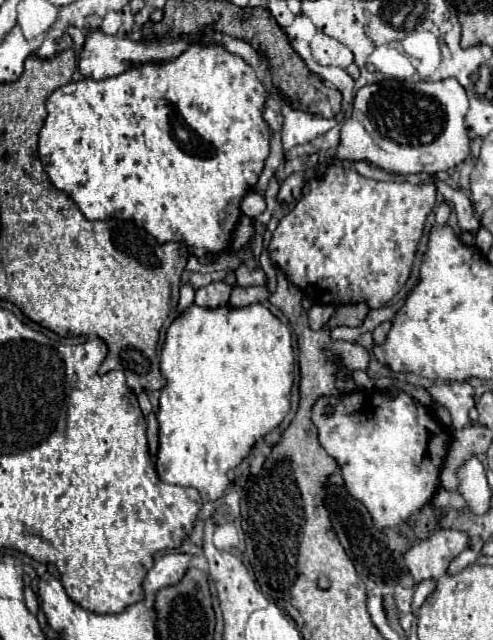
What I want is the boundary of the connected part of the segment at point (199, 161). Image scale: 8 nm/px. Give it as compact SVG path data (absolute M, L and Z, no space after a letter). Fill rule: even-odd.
M196 43L196 45L190 45L174 61L146 63L142 67L132 67L118 77L110 77L110 79L102 79L102 81L94 81L94 79L72 81L64 87L56 89L46 101L48 117L40 131L38 155L40 155L40 161L44 163L44 171L52 179L52 183L60 191L70 195L88 219L102 221L108 217L116 217L116 219L134 221L138 227L144 227L150 235L154 235L154 239L158 239L158 243L168 243L168 241L182 243L182 245L186 245L188 253L194 257L204 257L208 253L222 253L222 251L230 249L232 233L242 215L240 203L242 203L244 195L250 193L254 189L254 185L258 183L258 177L264 169L264 161L270 153L270 147L268 147L270 127L266 127L266 121L262 119L262 107L266 107L266 97L268 97L268 93L266 93L264 83L258 79L258 73L240 55L228 53L222 45Z

